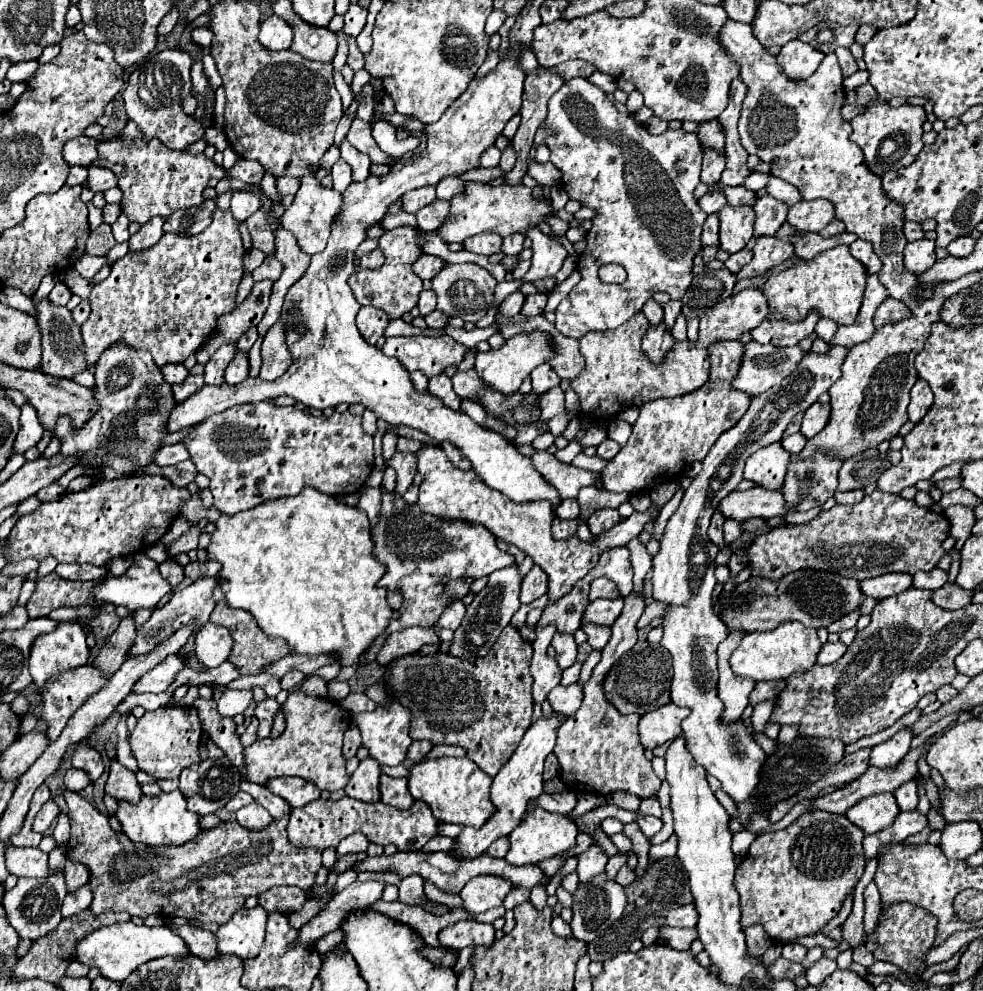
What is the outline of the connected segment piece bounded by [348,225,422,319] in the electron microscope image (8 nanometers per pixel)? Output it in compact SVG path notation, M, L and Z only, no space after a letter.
M396 227L380 237L378 247L383 250L385 263L376 271L358 271L348 279L350 287L356 289L356 301L360 305L372 305L390 315L390 319L402 317L404 311L410 311L418 303L418 293L422 291L422 279L412 273L412 263L422 255L420 247L414 241L414 227Z

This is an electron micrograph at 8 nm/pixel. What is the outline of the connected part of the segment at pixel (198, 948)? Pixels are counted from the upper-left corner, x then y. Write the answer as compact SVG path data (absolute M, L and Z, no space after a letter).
M190 925L178 927L174 931L184 939L184 943L188 943L188 949L192 951L192 955L202 957L202 959L208 959L208 961L222 957L220 951L216 949L218 939L216 939L214 933L204 931L200 927L190 927Z

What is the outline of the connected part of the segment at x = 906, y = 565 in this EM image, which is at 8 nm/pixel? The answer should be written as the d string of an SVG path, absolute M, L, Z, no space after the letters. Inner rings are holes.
M876 489L852 507L834 505L808 523L784 523L758 535L756 541L746 547L746 559L752 569L752 577L764 577L770 581L782 579L784 575L800 569L832 571L856 581L894 571L914 575L936 567L944 555L940 545L948 533L950 523L944 515L930 513L914 501Z

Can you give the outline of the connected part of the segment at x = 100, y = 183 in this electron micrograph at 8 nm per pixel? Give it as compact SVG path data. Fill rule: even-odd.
M92 165L88 167L88 183L90 183L90 189L96 193L96 191L108 191L112 187L118 185L118 177L112 175L112 171L104 169L104 167L98 167L98 165Z

